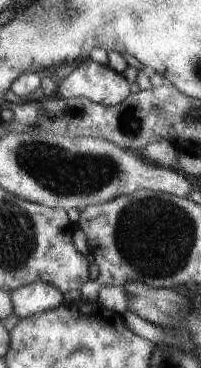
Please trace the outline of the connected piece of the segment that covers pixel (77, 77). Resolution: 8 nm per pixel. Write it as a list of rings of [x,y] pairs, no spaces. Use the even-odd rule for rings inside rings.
[[[88,59],[82,61],[65,79],[57,82],[55,95],[65,100],[78,96],[113,106],[130,95],[130,84],[110,66]]]

